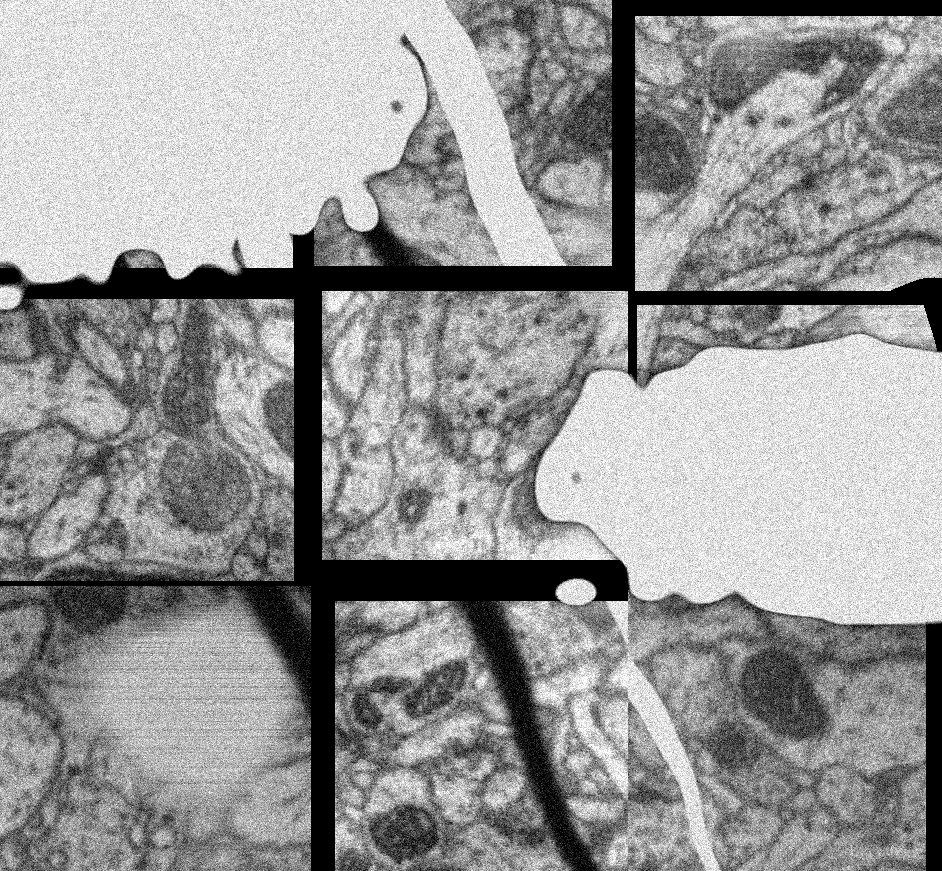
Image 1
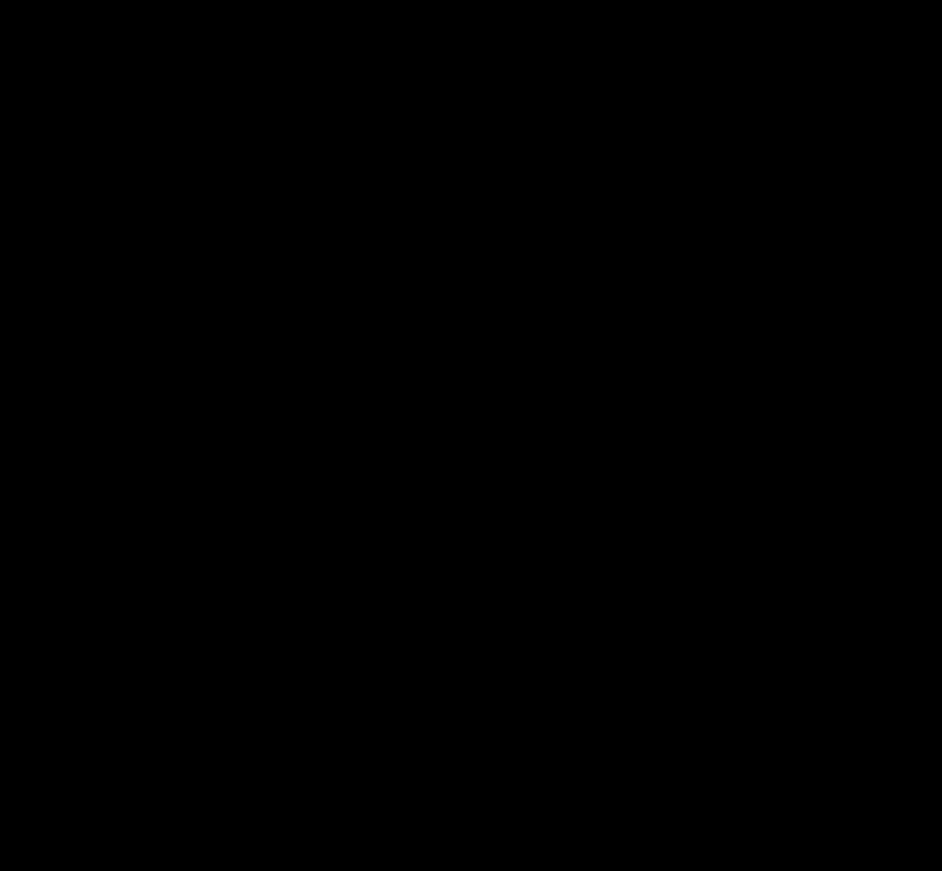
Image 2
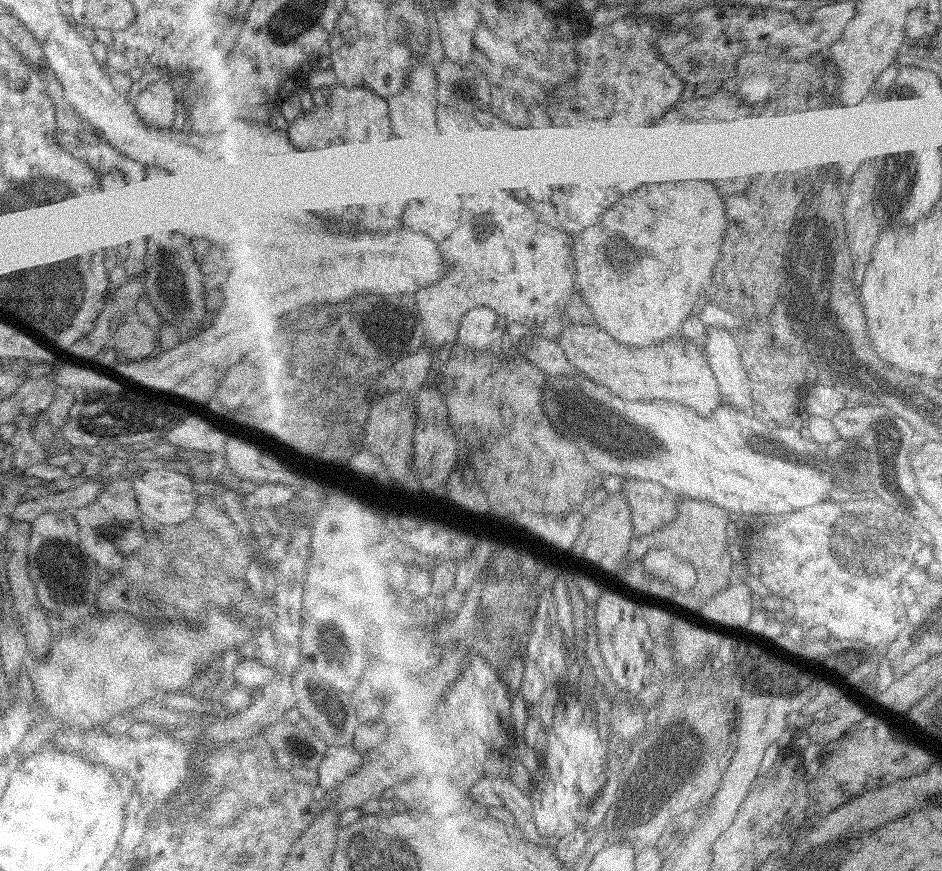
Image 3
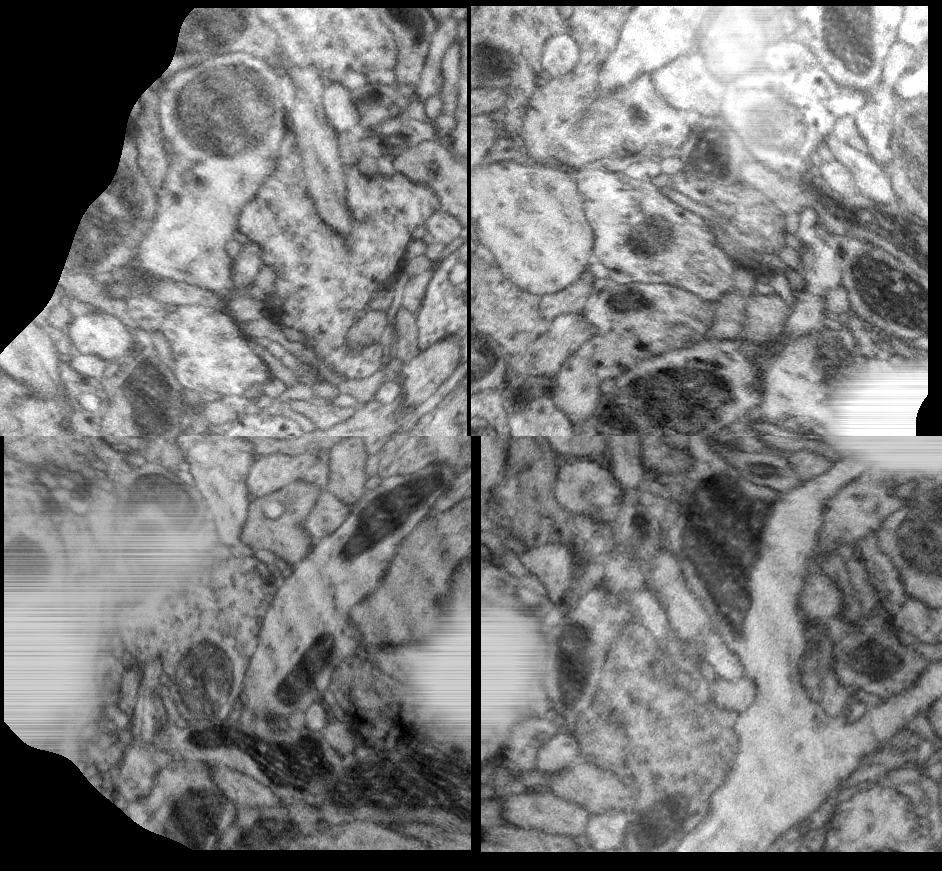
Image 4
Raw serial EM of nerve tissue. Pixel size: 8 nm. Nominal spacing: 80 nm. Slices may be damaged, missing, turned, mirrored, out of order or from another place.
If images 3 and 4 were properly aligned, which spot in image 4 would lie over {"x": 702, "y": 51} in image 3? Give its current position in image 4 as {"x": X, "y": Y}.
{"x": 635, "y": 311}

